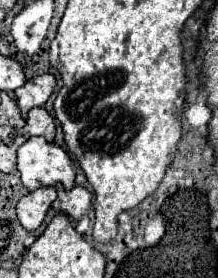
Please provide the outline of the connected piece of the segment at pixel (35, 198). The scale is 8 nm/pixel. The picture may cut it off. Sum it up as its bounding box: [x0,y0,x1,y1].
[17,187,55,231]

